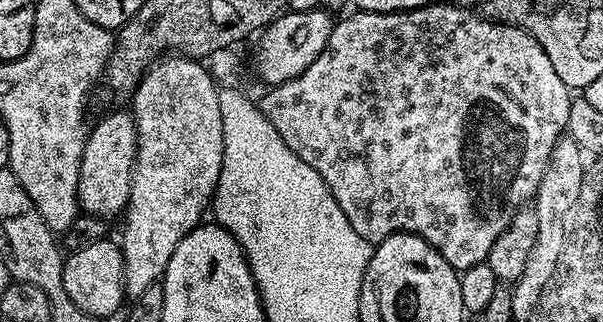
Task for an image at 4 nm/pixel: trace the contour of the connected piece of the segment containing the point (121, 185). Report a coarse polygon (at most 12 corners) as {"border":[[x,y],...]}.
{"border":[[129,110],[93,124],[80,161],[78,205],[121,216],[138,130]]}

